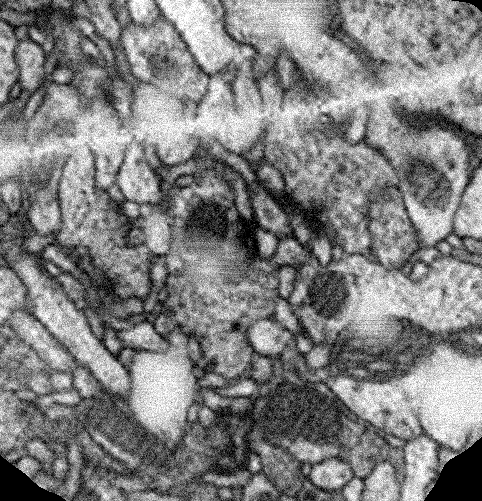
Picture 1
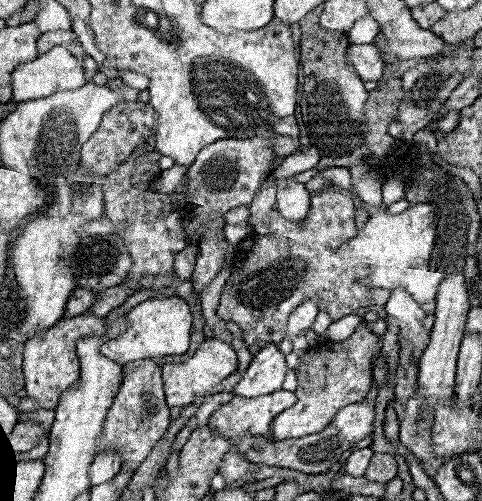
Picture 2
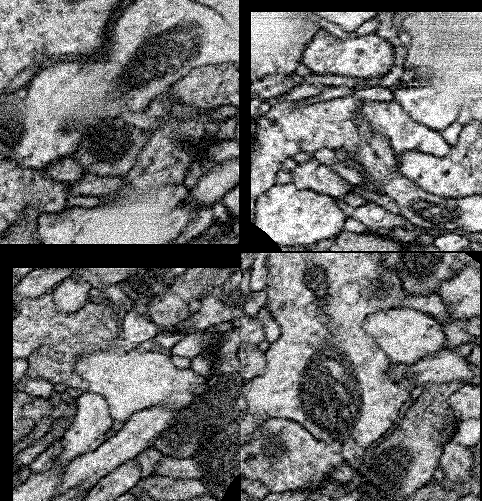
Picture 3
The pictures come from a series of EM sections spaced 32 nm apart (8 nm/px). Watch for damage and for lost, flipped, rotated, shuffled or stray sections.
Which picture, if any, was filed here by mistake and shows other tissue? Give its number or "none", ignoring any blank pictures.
none

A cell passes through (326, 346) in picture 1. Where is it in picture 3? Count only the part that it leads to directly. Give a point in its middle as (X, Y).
(346, 474)

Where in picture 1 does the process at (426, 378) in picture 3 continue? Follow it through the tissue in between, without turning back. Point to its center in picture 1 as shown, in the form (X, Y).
(420, 458)

